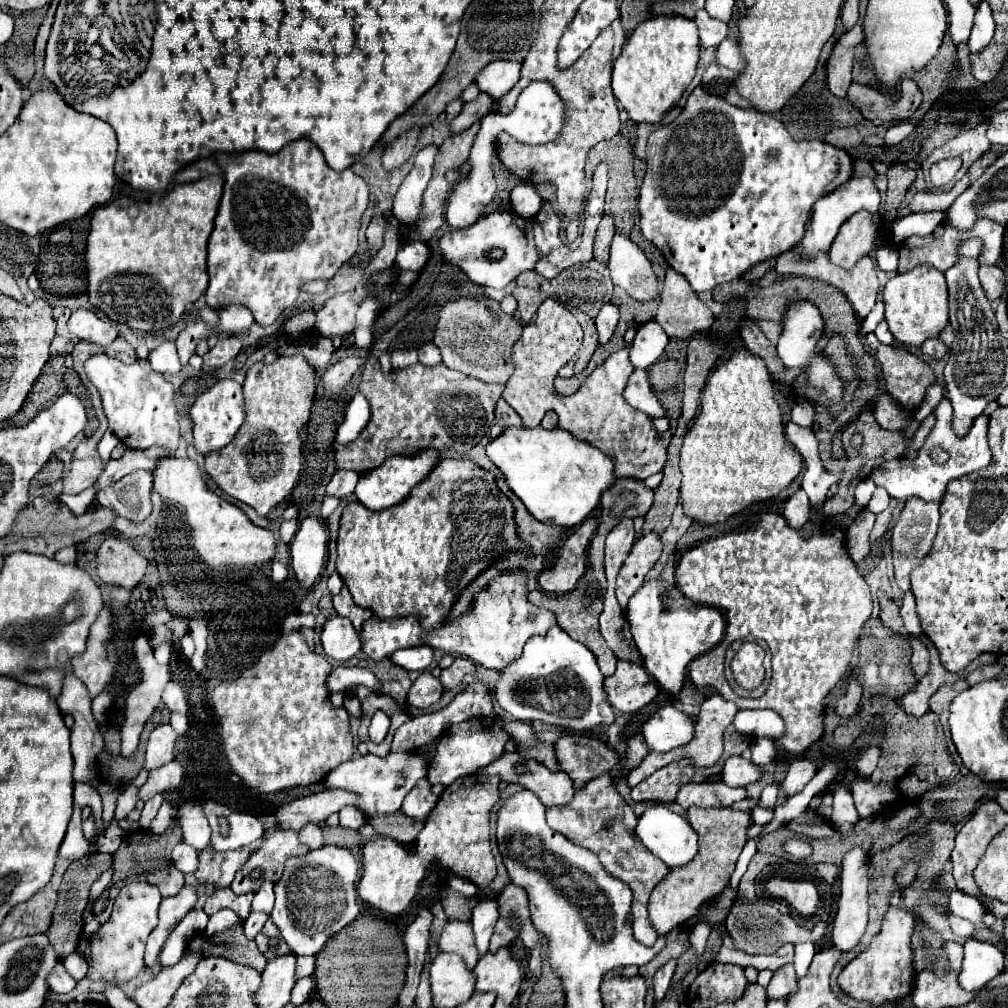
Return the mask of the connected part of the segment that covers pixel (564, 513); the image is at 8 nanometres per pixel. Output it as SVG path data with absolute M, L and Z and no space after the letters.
M507 428L499 438L491 440L487 446L487 456L497 464L497 468L505 474L507 484L511 490L523 500L527 510L543 524L549 526L561 526L561 528L573 528L579 526L599 504L601 494L609 490L617 478L615 478L615 464L613 460L603 454L599 448L593 448L587 442L581 442L573 438L569 432L553 428Z

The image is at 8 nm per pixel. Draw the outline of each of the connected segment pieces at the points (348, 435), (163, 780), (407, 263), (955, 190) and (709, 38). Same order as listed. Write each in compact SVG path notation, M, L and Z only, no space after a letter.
M357 392L351 398L351 402L347 406L347 412L345 412L345 420L337 430L335 446L341 446L341 444L347 444L347 442L355 440L359 436L359 432L367 426L369 418L371 418L371 406L369 406L367 398Z
M177 760L161 766L161 768L155 768L149 772L149 778L147 782L139 788L139 798L145 802L149 798L153 798L155 794L161 794L161 792L167 792L167 790L175 790L183 780L183 768Z
M415 242L415 244L401 244L399 252L397 252L397 264L401 268L409 268L409 270L421 270L427 260L429 260L431 252L427 244Z
M969 172L949 190L949 192L917 192L913 202L909 204L915 212L929 212L929 210L947 210L947 204L951 204L963 190L969 186Z
M699 10L695 16L695 24L699 28L699 40L705 48L717 48L729 34L727 24L711 18L707 10Z

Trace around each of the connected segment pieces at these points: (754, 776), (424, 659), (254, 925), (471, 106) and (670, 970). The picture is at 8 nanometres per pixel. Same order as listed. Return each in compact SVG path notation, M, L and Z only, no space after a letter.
M733 756L725 762L721 778L725 784L735 786L735 788L745 788L749 784L755 784L757 780L761 780L765 774L763 768L755 766L751 760L745 760L741 756Z
M407 648L407 650L393 652L389 656L389 660L395 666L401 666L409 672L423 672L431 664L433 652L431 652L431 648Z
M251 912L251 916L245 920L245 924L243 924L243 928L245 928L245 936L247 938L255 938L255 934L263 928L263 924L265 924L265 920L269 918L269 914L265 914L265 912Z
M481 92L481 96L473 102L467 102L463 112L455 118L455 120L449 120L449 126L453 128L453 132L461 132L461 130L467 130L471 128L471 124L475 124L477 120L481 120L485 114L491 112L491 94L487 92Z
M671 960L671 962L665 962L665 964L655 972L655 976L653 976L655 1004L657 1004L659 1000L663 1000L663 996L667 994L667 990L669 990L669 986L671 986L671 978L673 978L675 970L677 970L677 962L675 962L675 960Z

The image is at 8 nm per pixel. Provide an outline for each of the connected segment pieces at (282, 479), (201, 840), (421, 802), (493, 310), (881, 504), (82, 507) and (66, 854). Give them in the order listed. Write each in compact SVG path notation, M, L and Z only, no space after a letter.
M281 356L273 364L253 364L243 384L247 412L243 426L227 448L205 456L203 468L211 480L261 516L285 500L303 468L300 432L309 420L313 394L315 370L301 356Z
M185 802L177 812L177 822L183 830L183 840L191 844L197 850L203 850L209 846L211 828L203 814L201 804L197 802Z
M423 780L423 784L419 784L419 788L415 788L407 796L407 800L403 802L401 812L409 818L425 822L429 812L435 808L435 804L437 804L437 796L431 792L431 784L427 780Z
M473 296L447 302L441 308L433 342L439 346L443 354L443 364L447 368L459 370L487 384L505 384L513 374L511 346L519 340L521 332L521 320L501 312L499 302L487 296Z
M875 488L873 498L871 498L871 502L867 504L867 510L879 514L879 512L883 512L887 506L889 506L889 496L887 496L887 492L885 492L883 488Z
M91 486L91 488L87 488L83 494L77 494L77 496L61 494L59 500L61 500L63 504L67 504L69 510L71 510L75 516L81 516L81 514L87 512L89 504L95 500L95 490L97 490L97 486Z
M73 806L73 816L65 834L65 840L61 844L59 850L59 858L69 858L69 860L77 860L83 854L89 854L89 840L85 840L83 832L81 832L81 806Z

